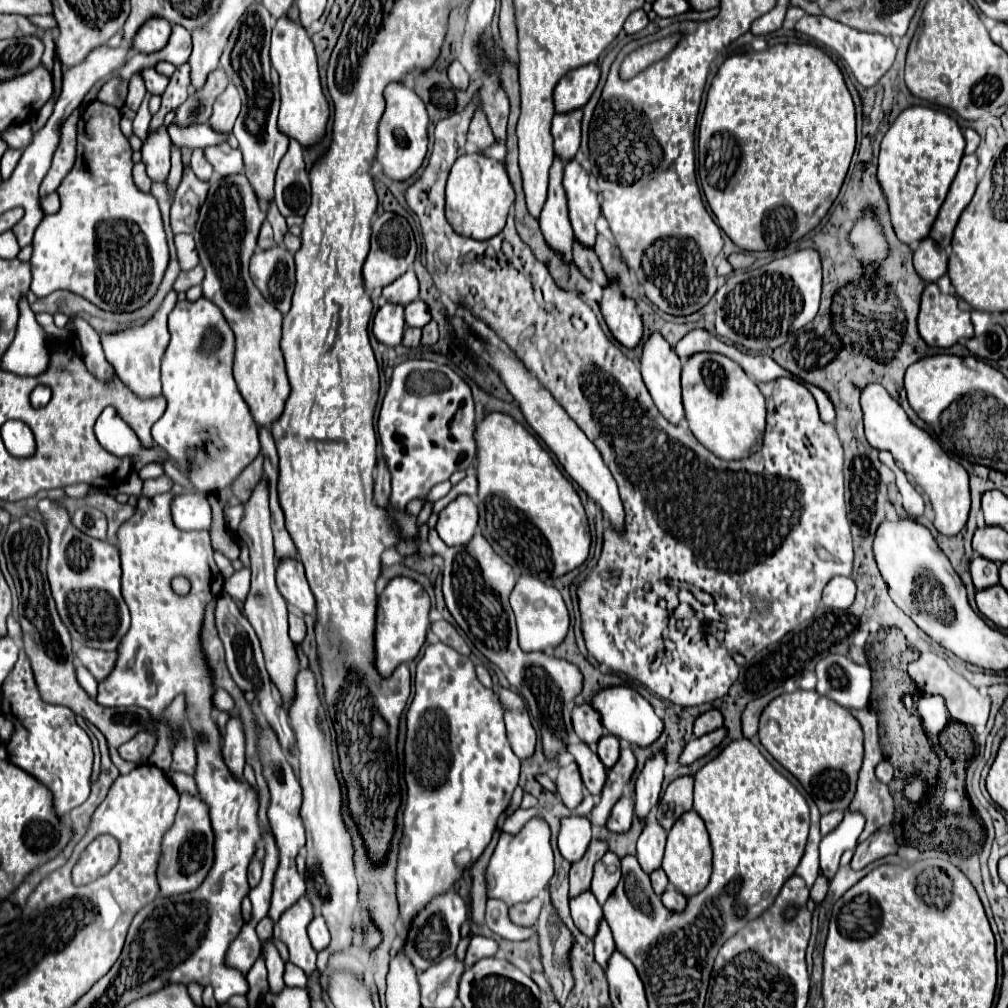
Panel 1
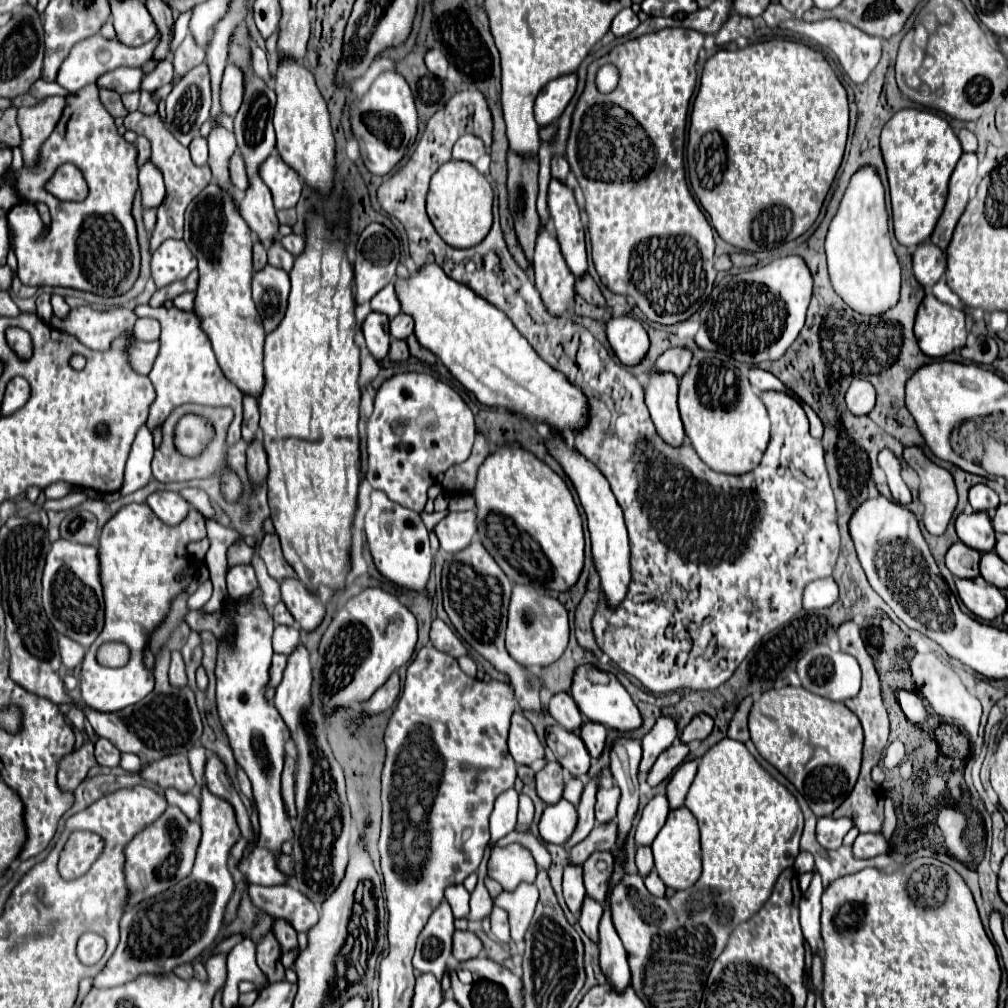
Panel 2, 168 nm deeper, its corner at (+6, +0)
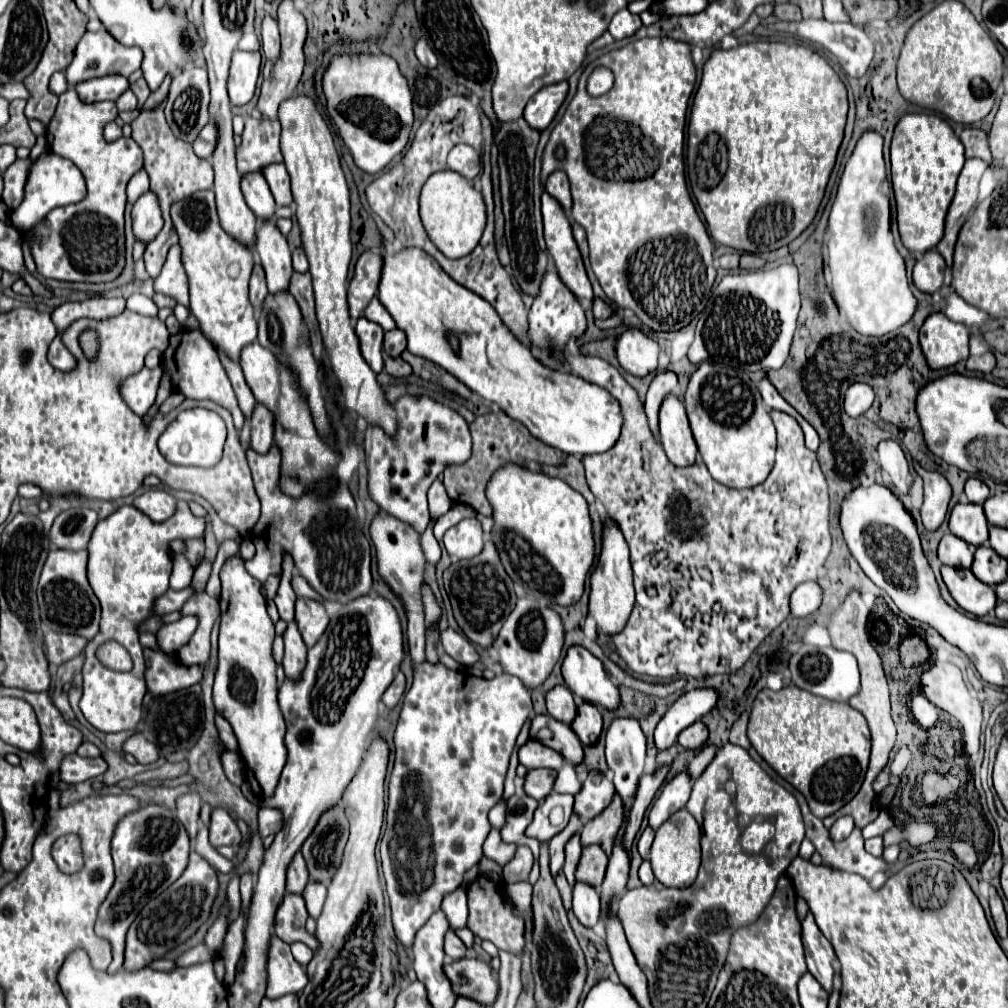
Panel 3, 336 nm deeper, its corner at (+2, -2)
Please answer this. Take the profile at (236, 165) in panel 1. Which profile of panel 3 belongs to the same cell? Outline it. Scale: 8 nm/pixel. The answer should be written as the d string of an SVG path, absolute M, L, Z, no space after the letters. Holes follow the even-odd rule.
M247 172L241 178L241 190L247 206L259 216L259 220L269 220L275 216L275 200L261 172Z

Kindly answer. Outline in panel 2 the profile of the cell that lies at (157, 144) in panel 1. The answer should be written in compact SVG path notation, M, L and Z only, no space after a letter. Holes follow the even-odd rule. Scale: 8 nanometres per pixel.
M147 162L143 168L139 168L139 192L141 192L143 210L157 208L165 198L163 176L151 162Z

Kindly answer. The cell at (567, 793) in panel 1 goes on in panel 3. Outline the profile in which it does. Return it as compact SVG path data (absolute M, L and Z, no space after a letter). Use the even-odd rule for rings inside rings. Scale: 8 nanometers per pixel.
M549 768L529 770L527 780L525 780L525 792L531 798L541 802L541 800L545 800L551 794L555 780L557 780L557 770L549 770Z

